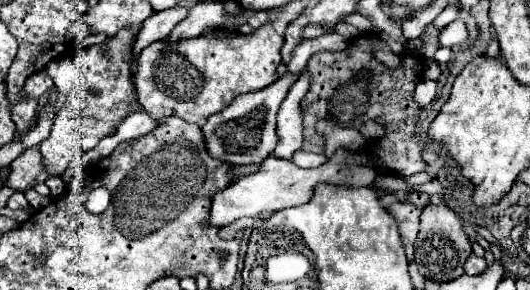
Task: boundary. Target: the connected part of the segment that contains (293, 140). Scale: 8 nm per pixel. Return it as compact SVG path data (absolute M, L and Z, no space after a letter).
M304 69L296 83L290 87L286 99L280 105L278 111L278 143L272 151L272 157L278 159L290 159L292 153L296 153L302 147L302 115L300 115L300 101L310 89L310 73Z

